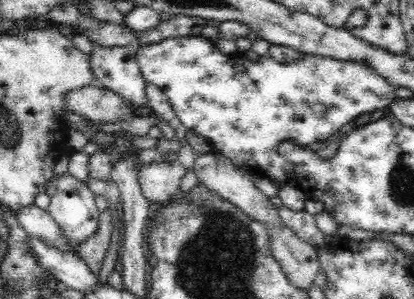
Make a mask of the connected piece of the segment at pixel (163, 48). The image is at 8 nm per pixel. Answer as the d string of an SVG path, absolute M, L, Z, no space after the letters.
M202 36L171 37L144 44L135 53L145 83L158 87L166 96L176 117L186 129L192 129L211 140L218 152L230 158L236 166L250 165L258 173L266 172L275 180L287 182L293 176L291 165L276 151L277 143L290 139L294 144L308 145L326 140L344 123L361 113L388 109L396 101L395 90L384 77L378 77L369 65L360 61L338 61L332 57L308 54L294 65L278 65L272 59L260 63L238 59L237 54L224 54L215 42Z

